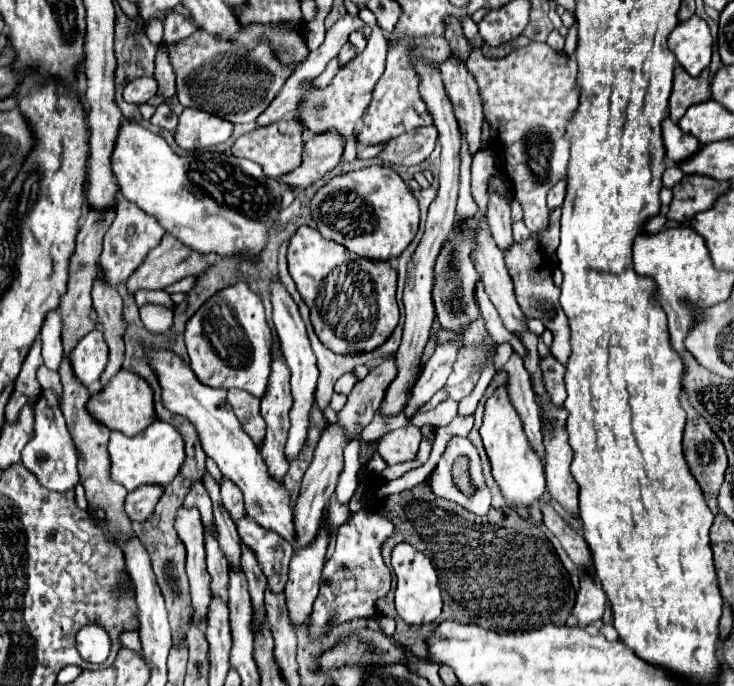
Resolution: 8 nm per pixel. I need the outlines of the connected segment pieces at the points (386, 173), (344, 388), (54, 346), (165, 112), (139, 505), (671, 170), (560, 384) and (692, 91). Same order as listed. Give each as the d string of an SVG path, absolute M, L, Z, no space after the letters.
M380 164L334 176L314 194L310 210L324 238L340 242L348 250L372 260L400 256L416 236L420 218L418 202L404 180L392 168Z
M350 372L350 374L344 374L338 382L336 382L336 392L342 392L342 394L348 394L352 388L354 388L354 384L356 384L358 380L356 380L356 376Z
M50 310L44 318L42 330L40 330L40 340L42 340L42 358L44 364L50 370L58 370L60 360L62 360L62 342L60 342L60 332L62 332L62 318L58 310Z
M166 102L156 108L150 122L160 128L175 130L178 125L178 116L175 115Z
M140 486L132 490L126 496L126 514L130 516L130 520L144 522L152 514L162 494L164 494L164 486Z
M668 164L666 172L664 172L664 178L662 178L664 180L664 186L668 186L668 188L676 186L682 180L682 176L684 176L684 172L676 164Z
M546 354L540 358L540 370L542 370L542 382L548 392L548 396L554 400L554 406L562 406L566 400L566 390L564 390L564 366L552 356Z
M682 66L674 70L674 88L670 96L670 118L678 122L682 114L692 106L710 100L710 70L692 78Z

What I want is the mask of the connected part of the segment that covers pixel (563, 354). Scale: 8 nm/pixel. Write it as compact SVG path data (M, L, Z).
M534 240L514 244L512 250L508 250L508 254L504 254L504 258L506 258L506 268L514 280L514 294L516 294L516 300L518 300L522 312L530 318L542 320L542 324L554 334L550 352L562 364L566 364L568 356L570 356L570 328L568 328L568 318L558 302L560 288L556 288L552 282L552 262L540 250L540 242L534 242Z

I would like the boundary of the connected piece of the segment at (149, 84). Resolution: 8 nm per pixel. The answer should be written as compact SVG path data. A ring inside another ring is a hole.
M150 76L136 78L126 84L124 88L124 100L132 104L144 104L156 94L156 80Z

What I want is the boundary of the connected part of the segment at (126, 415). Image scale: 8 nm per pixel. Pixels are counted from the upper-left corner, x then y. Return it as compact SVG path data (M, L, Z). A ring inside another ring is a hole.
M120 370L102 392L98 392L90 398L90 402L92 402L92 406L88 404L88 410L90 410L90 414L94 414L94 418L98 422L108 426L110 430L124 432L126 436L138 436L156 418L152 388L148 386L148 382L144 378L140 378L138 374L134 374L130 370Z

